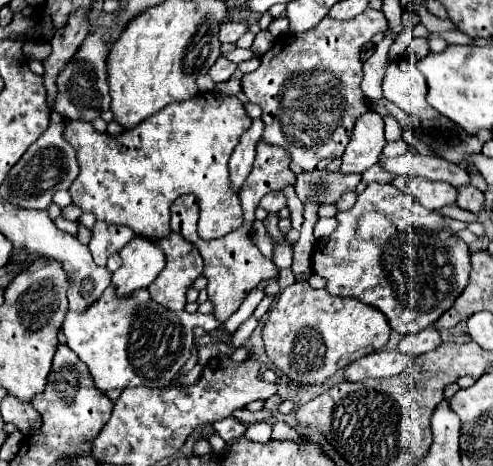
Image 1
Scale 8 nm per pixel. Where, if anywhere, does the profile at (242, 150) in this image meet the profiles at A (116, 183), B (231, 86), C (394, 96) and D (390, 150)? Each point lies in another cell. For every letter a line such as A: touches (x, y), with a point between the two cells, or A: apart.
A: touches (230, 158)
B: apart
C: apart
D: apart

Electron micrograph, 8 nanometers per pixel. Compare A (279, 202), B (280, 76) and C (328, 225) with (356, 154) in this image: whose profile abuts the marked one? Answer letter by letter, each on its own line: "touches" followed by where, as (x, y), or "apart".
A: apart
B: touches (351, 131)
C: apart

